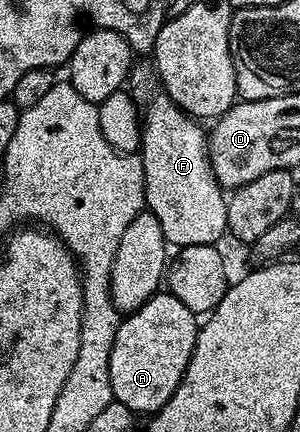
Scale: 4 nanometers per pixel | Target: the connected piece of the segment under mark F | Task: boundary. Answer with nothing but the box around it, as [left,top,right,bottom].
[129,63,227,249]

